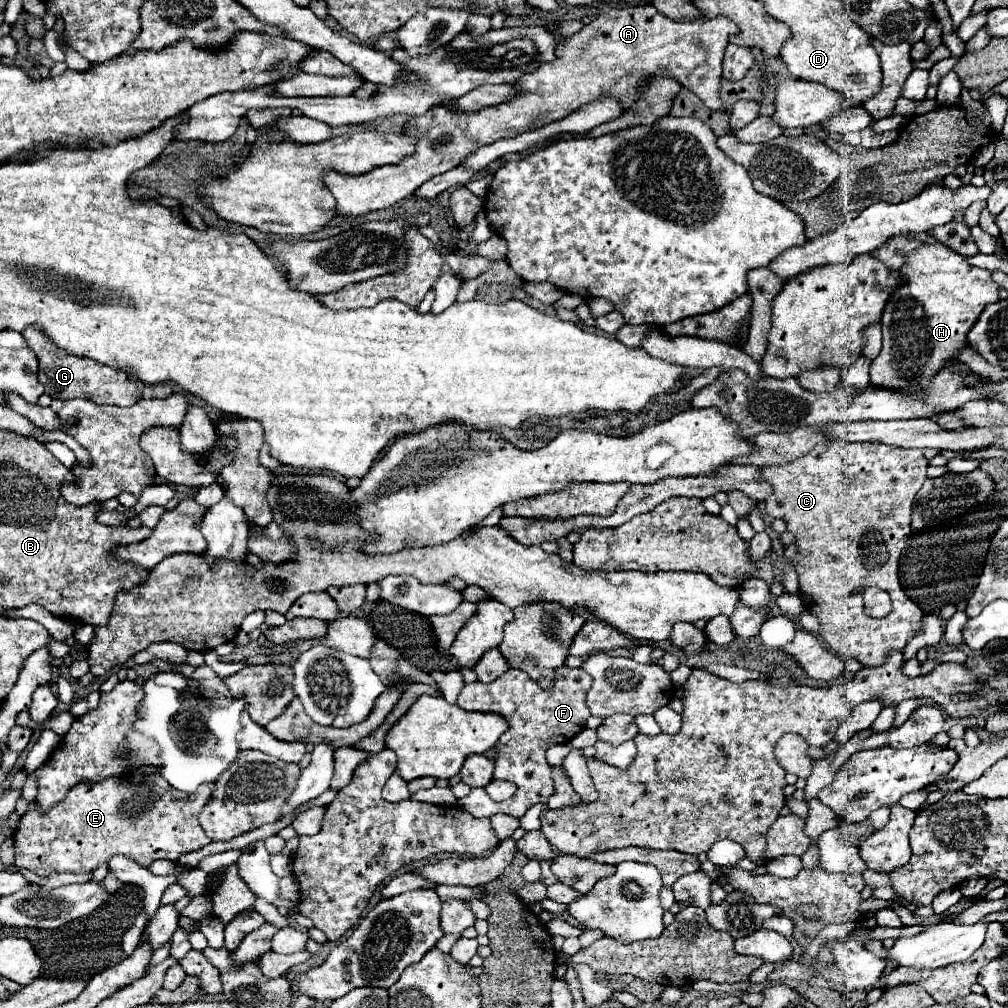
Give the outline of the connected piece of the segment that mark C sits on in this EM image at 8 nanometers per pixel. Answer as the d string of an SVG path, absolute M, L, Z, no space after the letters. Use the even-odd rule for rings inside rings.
M830 441L830 445L822 445L822 449L814 449L810 453L806 453L806 457L800 457L798 461L790 461L786 465L764 465L758 467L758 481L766 481L768 485L772 485L772 493L762 501L762 513L766 513L770 519L784 519L788 525L788 531L796 537L796 571L798 571L798 579L800 579L800 597L806 605L806 609L818 619L820 623L820 637L824 639L824 643L828 645L828 649L832 649L836 655L840 657L854 657L858 659L862 665L882 665L886 659L886 653L890 649L904 649L904 645L916 635L918 625L922 623L922 609L910 601L910 597L904 593L902 585L900 585L900 577L898 577L898 561L902 555L902 549L906 547L906 541L912 533L910 529L910 515L912 515L912 501L914 495L920 491L922 483L926 481L926 467L928 461L924 457L924 453L920 449L900 449L900 447L892 447L892 445L882 445L882 443L842 443L842 441ZM864 585L874 585L880 587L884 591L888 591L890 599L892 599L892 611L884 617L884 619L874 619L868 617L862 609L862 597L858 595L858 589Z

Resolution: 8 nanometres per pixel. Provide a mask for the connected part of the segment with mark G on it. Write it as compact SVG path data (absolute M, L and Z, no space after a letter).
M30 329L22 331L22 337L26 337L26 343L30 349L34 349L38 357L38 381L44 385L46 395L52 399L88 399L94 403L108 403L118 407L130 407L138 401L138 387L136 381L122 369L114 369L110 365L102 365L88 357L78 357L72 353L66 353L64 349L58 349L50 339L42 333L42 329Z

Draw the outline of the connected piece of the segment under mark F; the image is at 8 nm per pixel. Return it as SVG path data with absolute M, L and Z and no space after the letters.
M562 667L556 677L554 691L542 691L524 671L508 669L502 677L492 683L470 683L464 685L456 705L464 711L478 713L498 713L502 715L510 729L504 737L494 745L494 779L510 781L518 787L516 795L508 801L496 803L488 797L486 791L472 789L462 801L460 807L472 813L474 817L492 817L496 813L506 813L512 817L524 817L524 813L536 805L546 803L550 795L554 795L550 765L546 763L546 749L558 743L572 741L584 727L590 711L586 707L586 693L592 685L592 677L586 671L574 671L570 667Z

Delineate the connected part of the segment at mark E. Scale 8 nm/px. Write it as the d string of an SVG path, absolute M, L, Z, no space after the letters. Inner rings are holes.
M158 773L110 777L100 783L80 783L70 789L64 801L52 807L46 815L38 813L36 807L30 807L30 811L20 819L20 825L14 833L16 867L48 877L54 873L90 873L98 867L98 863L108 861L112 855L128 855L142 867L148 867L156 859L168 859L172 863L178 863L178 857L182 853L198 851L210 843L198 823L198 815L208 799L210 789L206 789L206 785L200 785L194 795L188 795L174 789Z

